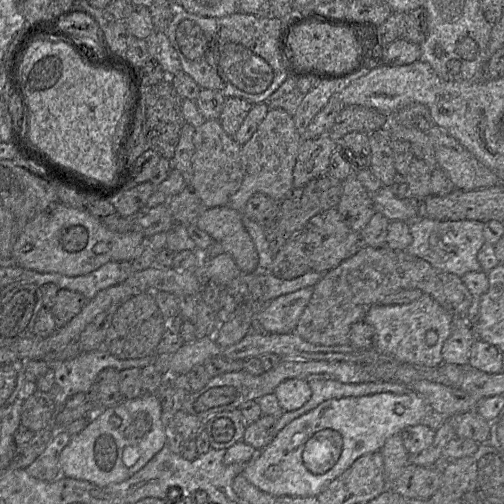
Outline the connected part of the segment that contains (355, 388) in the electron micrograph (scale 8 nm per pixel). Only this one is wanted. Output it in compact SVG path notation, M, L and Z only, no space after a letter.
M310 380L312 395L310 399L299 409L283 411L278 418L277 425L287 421L289 424L294 419L316 408L324 400L344 397L360 397L376 393L409 394L414 390L411 387L396 382L374 381L364 383L343 383L336 380Z

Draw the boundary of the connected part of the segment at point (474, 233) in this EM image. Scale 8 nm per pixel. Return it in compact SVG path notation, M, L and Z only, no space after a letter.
M417 218L409 222L411 243L405 251L430 263L435 269L462 276L467 272L480 271L477 252L485 242L484 223L476 220L436 220Z

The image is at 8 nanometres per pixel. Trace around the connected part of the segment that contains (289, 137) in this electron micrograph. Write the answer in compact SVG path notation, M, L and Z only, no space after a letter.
M270 109L252 137L241 146L243 180L227 205L232 209L242 211L249 198L256 193L263 193L281 202L293 189L294 167L301 143L302 136L296 130L293 117L282 109Z

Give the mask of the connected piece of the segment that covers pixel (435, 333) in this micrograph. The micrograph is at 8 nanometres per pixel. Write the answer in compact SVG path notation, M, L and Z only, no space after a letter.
M424 294L408 304L370 306L363 319L374 327L374 349L396 361L415 366L437 367L443 363L442 346L452 333L453 314Z

